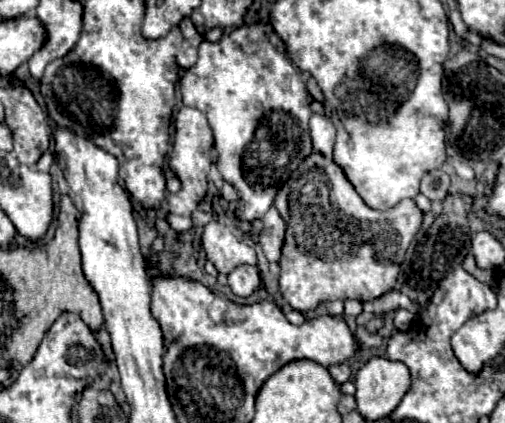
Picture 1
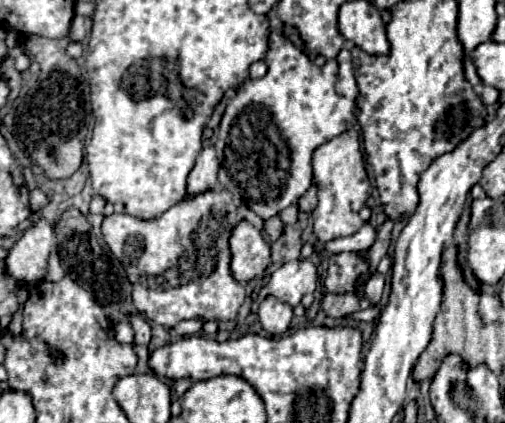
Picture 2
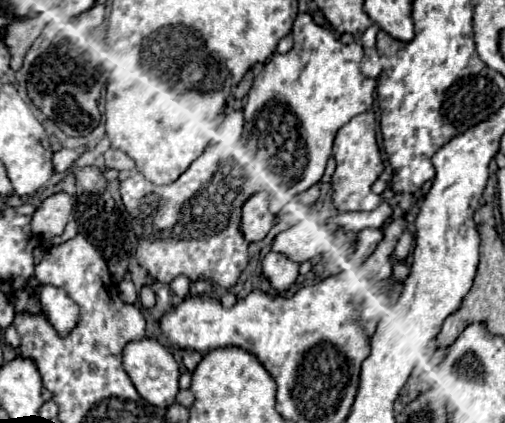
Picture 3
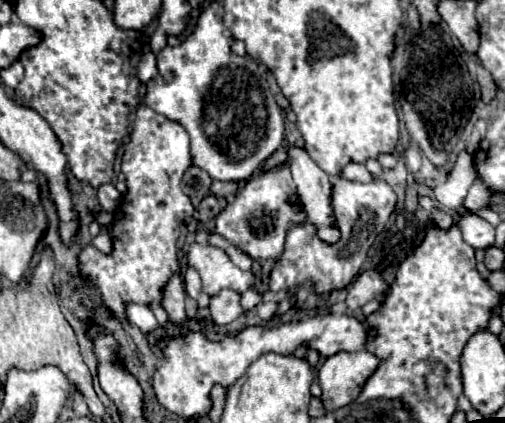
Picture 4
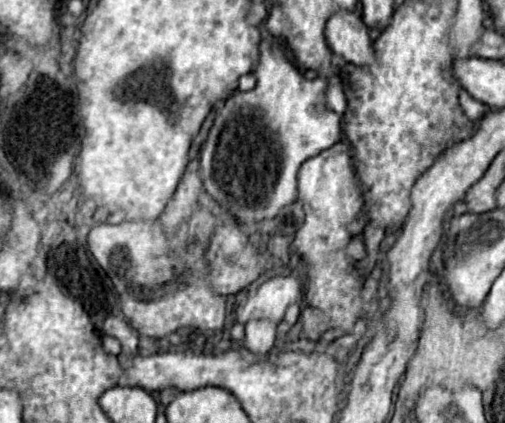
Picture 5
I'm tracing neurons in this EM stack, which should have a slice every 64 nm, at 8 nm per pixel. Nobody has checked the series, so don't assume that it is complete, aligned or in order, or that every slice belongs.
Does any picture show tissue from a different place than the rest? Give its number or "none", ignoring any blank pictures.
none

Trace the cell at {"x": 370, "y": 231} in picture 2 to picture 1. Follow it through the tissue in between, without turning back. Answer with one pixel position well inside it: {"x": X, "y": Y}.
{"x": 181, "y": 224}

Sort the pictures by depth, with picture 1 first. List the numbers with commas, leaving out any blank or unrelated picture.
1, 3, 2, 5, 4

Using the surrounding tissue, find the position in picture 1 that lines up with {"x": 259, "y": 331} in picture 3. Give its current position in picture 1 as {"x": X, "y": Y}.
{"x": 270, "y": 342}

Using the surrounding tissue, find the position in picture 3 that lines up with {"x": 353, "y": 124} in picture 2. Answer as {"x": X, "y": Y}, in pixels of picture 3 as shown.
{"x": 373, "y": 104}

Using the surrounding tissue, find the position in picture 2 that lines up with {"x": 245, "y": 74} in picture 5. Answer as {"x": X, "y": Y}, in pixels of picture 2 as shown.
{"x": 256, "y": 61}

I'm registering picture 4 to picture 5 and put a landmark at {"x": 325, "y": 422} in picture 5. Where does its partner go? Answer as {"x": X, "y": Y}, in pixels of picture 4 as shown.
{"x": 160, "y": 394}

